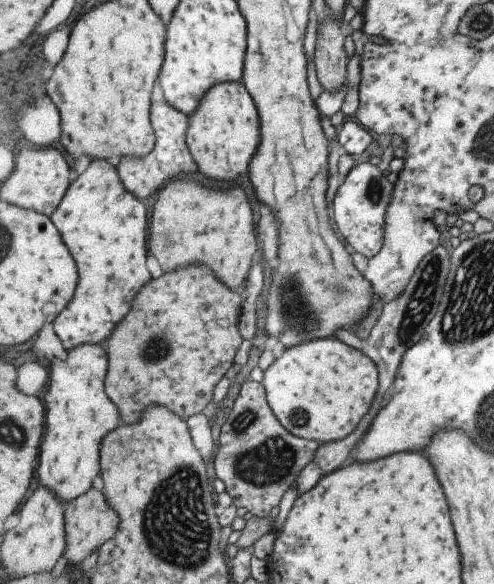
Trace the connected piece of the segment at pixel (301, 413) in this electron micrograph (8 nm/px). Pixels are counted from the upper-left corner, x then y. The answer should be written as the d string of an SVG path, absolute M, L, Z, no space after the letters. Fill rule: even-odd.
M333 336L333 339L311 340L285 350L264 372L262 382L268 392L269 405L290 432L300 438L327 443L349 437L363 421L377 391L377 369L365 353Z

